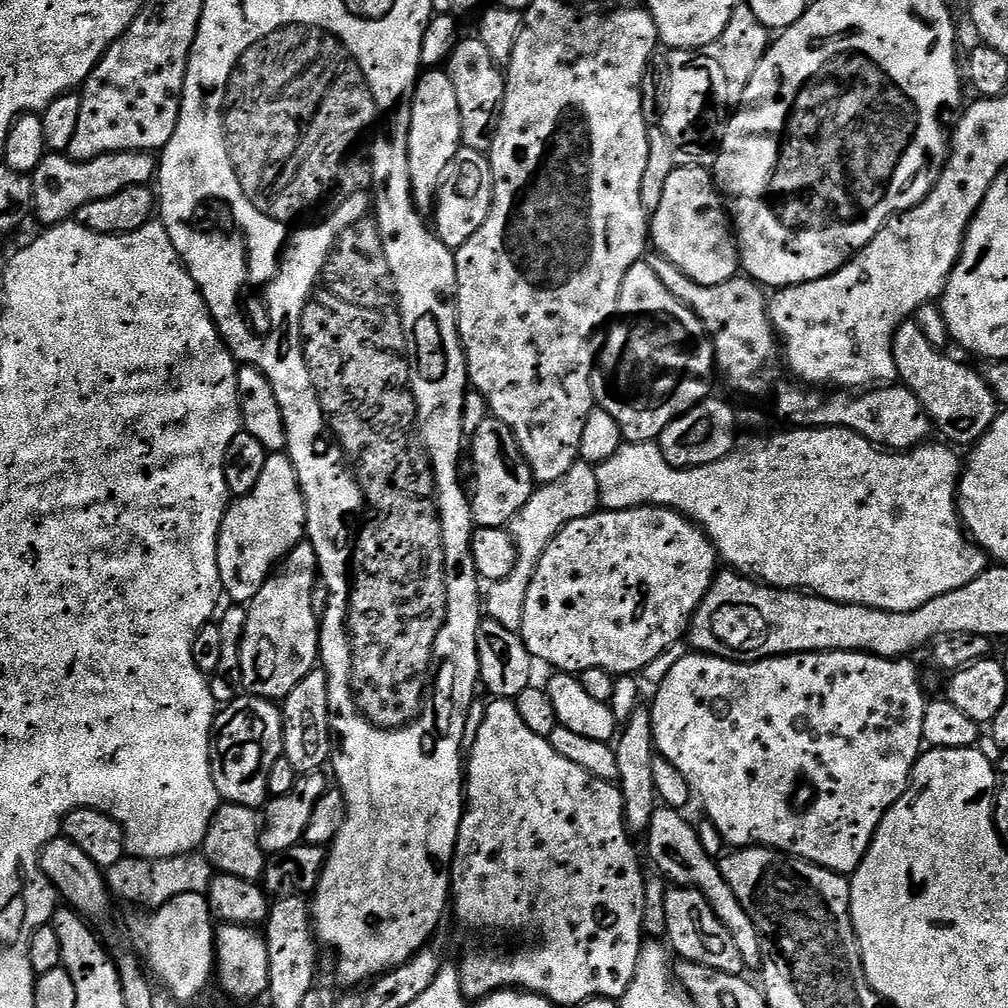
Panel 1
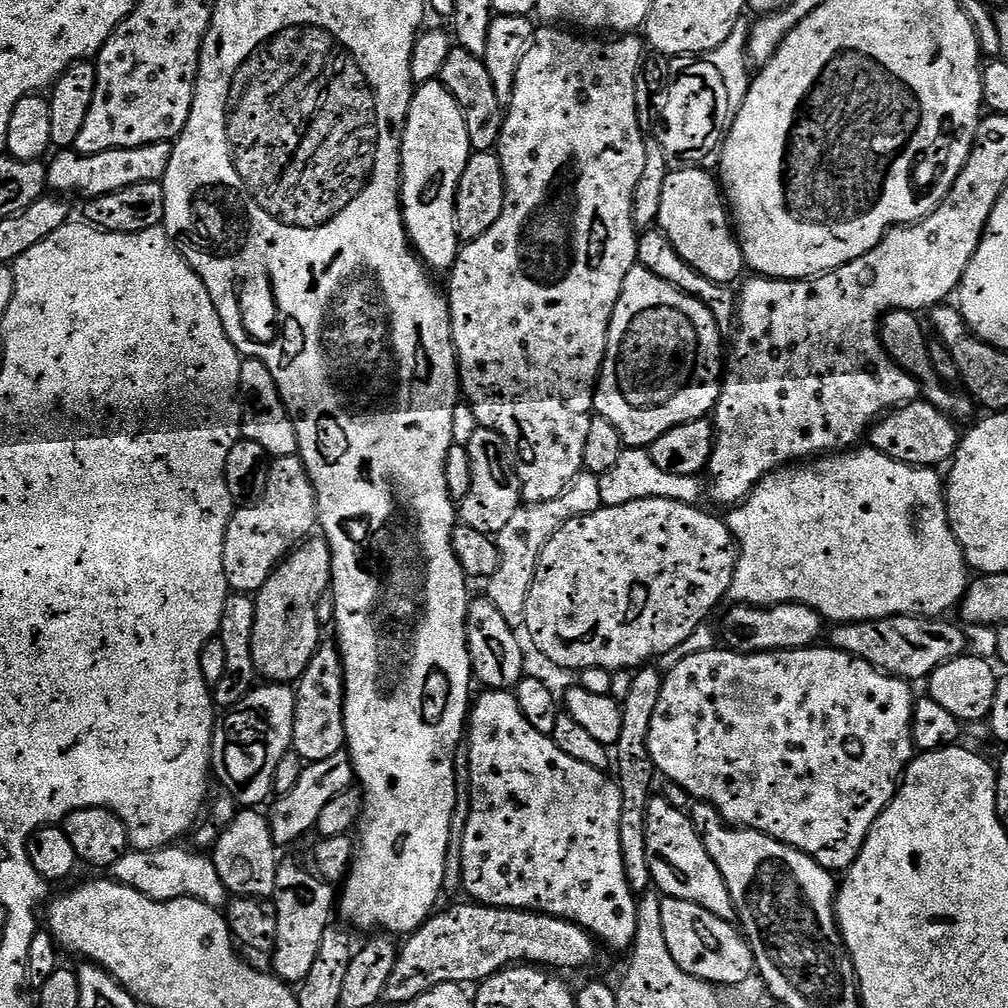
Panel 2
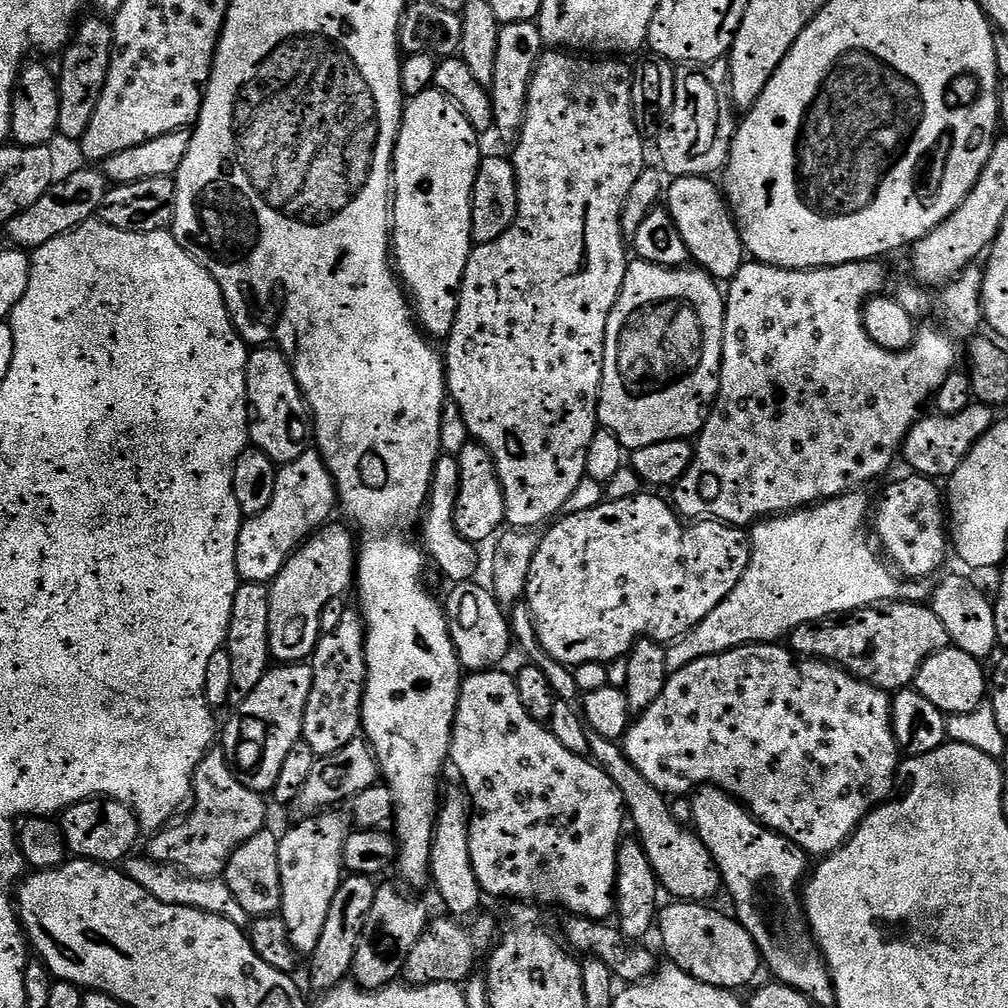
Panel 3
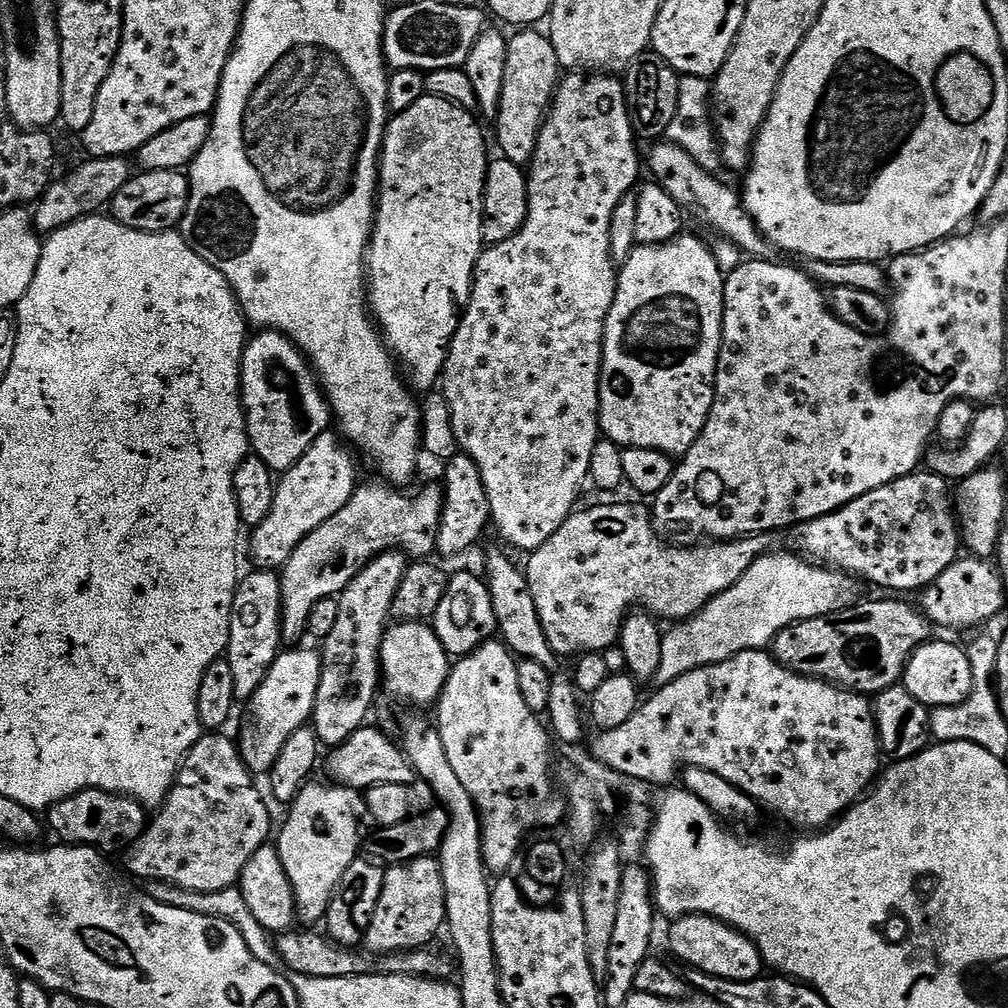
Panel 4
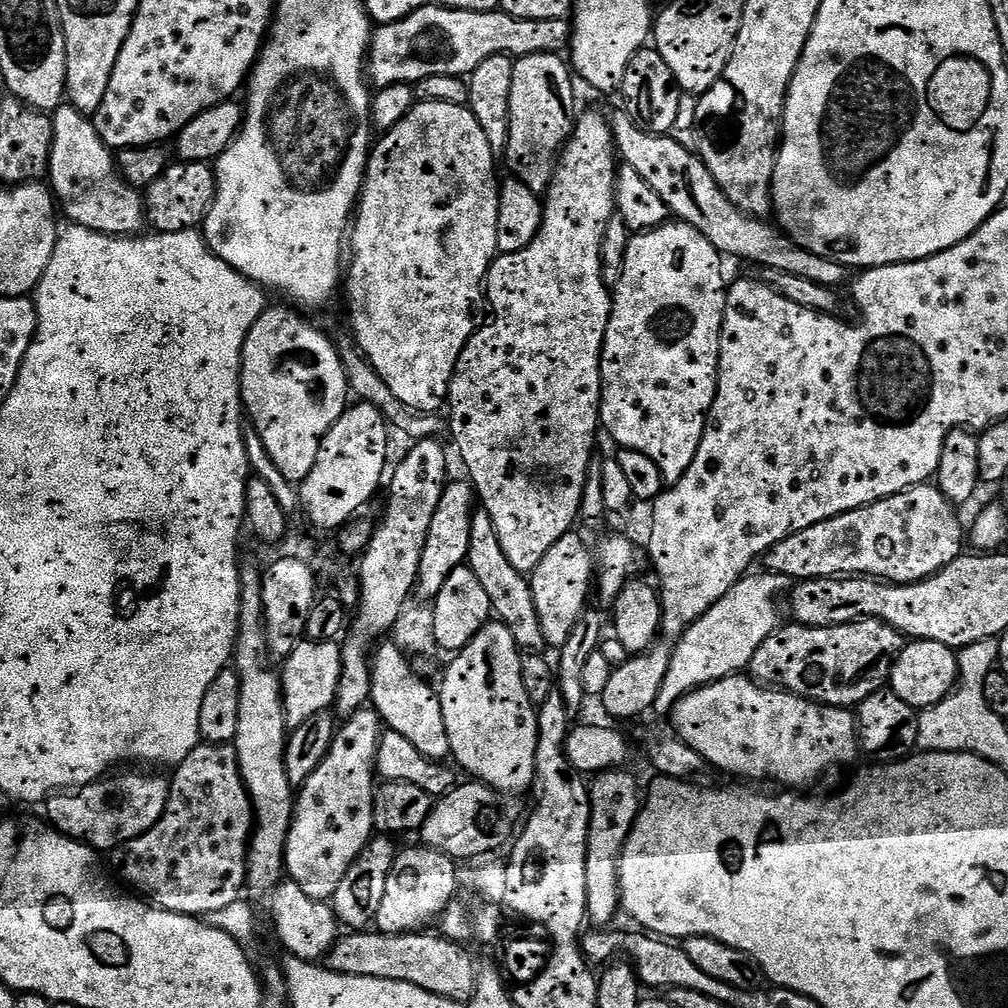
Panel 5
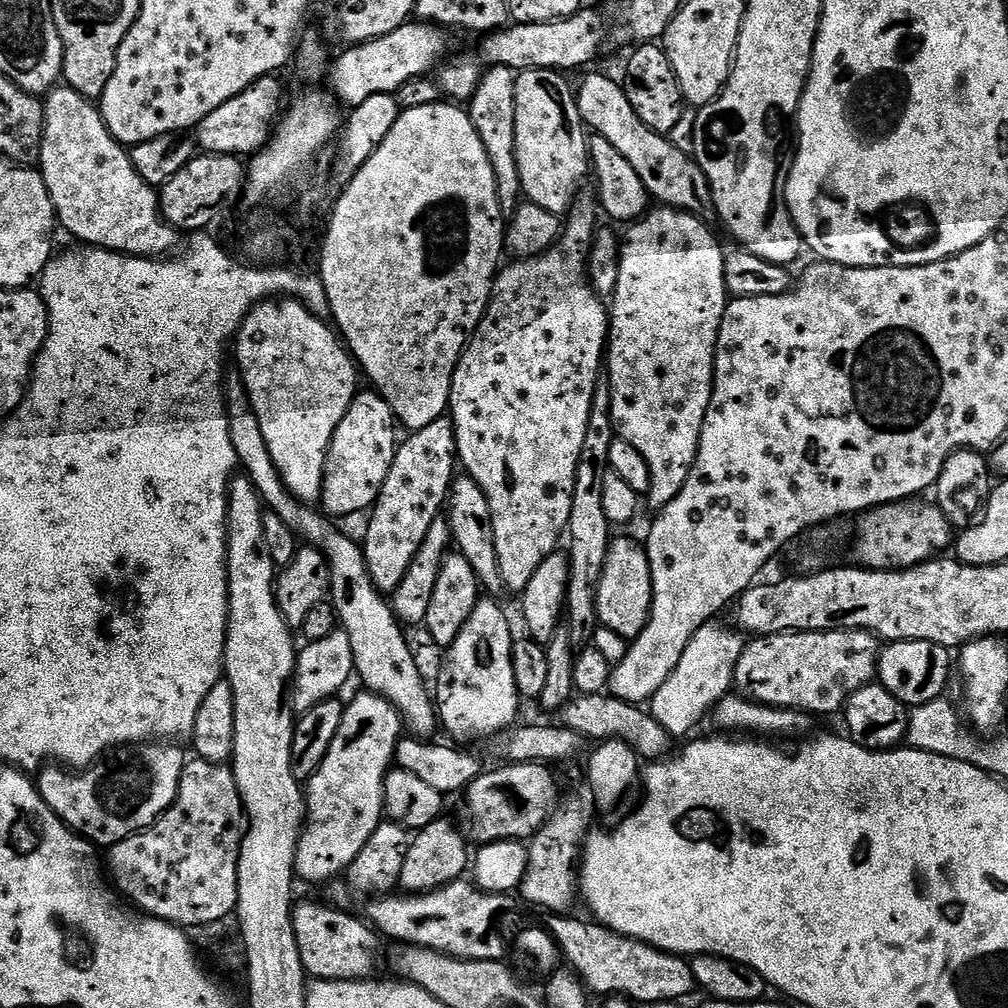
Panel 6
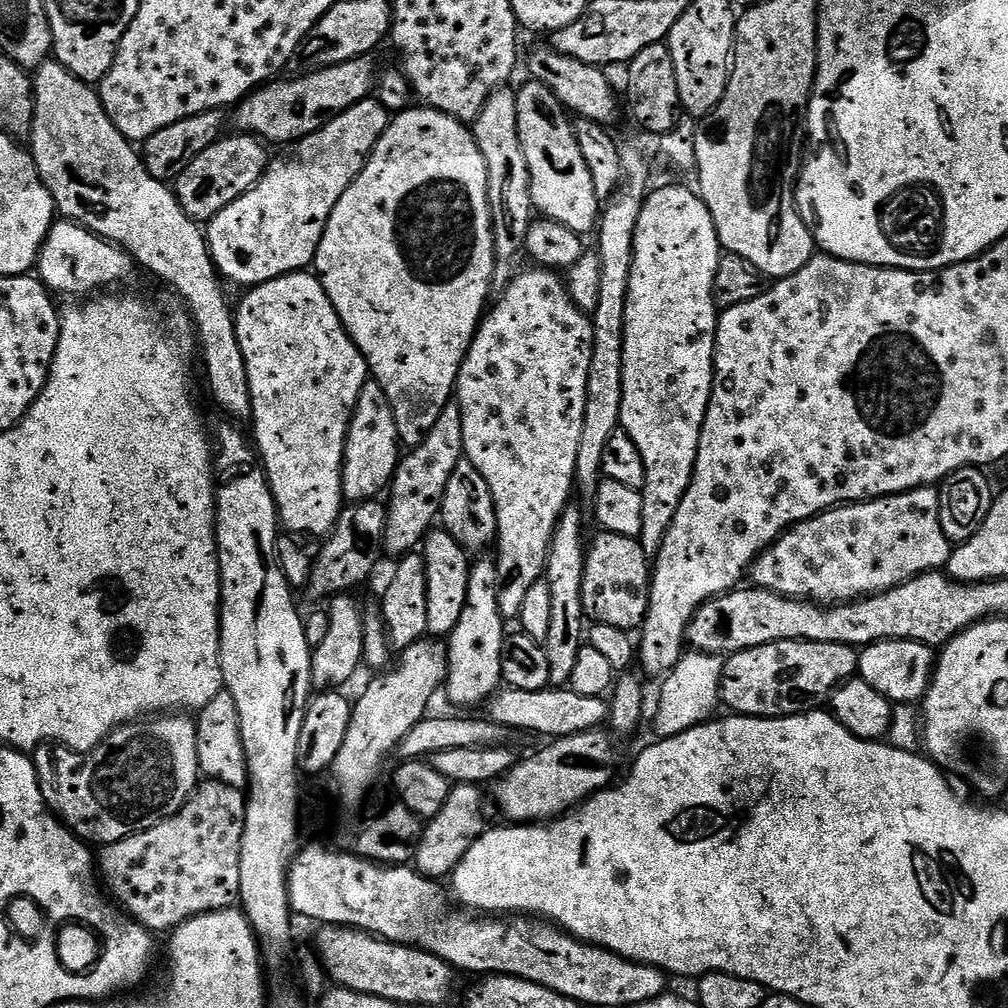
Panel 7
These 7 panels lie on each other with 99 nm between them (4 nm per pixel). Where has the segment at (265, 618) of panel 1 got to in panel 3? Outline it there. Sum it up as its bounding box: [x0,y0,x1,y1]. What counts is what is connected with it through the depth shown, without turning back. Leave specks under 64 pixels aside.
[268,522,358,666]

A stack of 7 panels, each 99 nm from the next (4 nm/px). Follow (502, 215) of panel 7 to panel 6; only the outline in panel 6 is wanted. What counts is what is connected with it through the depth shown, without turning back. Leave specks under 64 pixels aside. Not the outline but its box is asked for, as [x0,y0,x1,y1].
[466,66,522,214]

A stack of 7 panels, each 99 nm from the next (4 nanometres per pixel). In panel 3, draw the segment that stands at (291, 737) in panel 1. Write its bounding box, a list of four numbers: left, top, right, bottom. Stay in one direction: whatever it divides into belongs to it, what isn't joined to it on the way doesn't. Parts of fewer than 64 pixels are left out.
[302,610,368,758]

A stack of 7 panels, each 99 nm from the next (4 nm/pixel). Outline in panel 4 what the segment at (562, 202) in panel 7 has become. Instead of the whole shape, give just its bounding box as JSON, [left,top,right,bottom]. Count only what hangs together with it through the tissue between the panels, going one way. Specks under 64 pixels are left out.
[494,30,562,166]

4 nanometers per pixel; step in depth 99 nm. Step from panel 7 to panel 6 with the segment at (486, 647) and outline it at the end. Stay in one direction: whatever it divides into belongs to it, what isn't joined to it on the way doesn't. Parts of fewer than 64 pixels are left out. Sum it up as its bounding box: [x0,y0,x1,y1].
[434,598,522,740]

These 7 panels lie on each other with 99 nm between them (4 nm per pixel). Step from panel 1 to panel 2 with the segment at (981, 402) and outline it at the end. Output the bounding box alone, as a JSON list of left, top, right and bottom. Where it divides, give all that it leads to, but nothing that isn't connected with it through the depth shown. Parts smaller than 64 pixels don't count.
[880,310,974,422]

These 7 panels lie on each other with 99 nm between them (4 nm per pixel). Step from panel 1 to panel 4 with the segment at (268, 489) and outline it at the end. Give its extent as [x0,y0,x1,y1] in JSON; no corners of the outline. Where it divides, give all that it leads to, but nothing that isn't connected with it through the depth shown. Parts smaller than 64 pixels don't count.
[250,431,358,569]

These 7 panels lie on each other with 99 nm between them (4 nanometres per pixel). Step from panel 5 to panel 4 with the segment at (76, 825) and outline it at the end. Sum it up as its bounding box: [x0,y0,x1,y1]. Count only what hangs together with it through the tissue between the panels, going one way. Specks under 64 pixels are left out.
[46,788,146,854]

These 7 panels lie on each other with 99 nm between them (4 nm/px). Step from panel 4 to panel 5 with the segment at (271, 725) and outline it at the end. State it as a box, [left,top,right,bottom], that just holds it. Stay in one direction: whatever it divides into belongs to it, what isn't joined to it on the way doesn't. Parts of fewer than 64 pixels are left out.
[282,639,340,729]

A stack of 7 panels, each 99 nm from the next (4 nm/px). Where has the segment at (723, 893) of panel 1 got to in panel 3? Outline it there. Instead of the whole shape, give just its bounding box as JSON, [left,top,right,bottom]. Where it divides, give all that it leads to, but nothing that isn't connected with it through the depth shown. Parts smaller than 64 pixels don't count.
[588,731,722,902]

